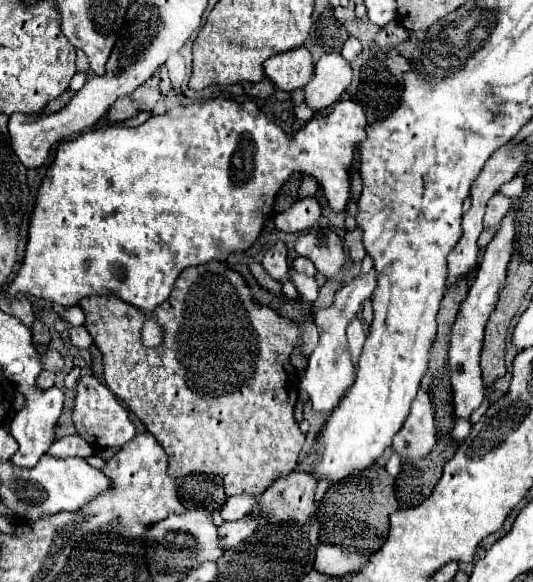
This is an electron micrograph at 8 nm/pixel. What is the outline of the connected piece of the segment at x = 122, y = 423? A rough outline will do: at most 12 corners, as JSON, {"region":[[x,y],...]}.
{"region":[[94,375],[76,383],[72,421],[92,447],[122,447],[136,429]]}

